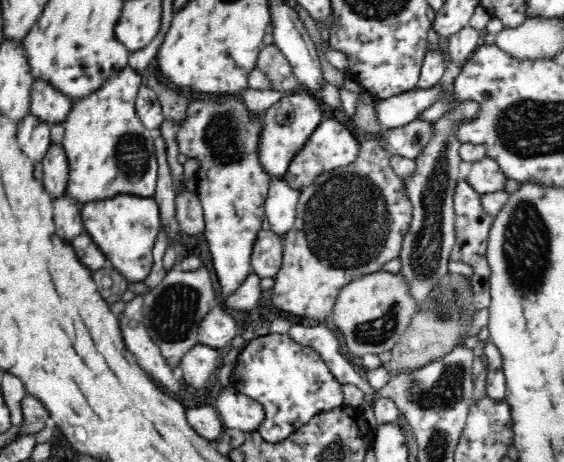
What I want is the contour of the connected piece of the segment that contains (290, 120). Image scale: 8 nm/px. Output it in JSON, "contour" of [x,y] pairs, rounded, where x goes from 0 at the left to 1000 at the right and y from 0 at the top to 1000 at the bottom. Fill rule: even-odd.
{"contour":[[[530,197],[498,212],[470,240],[468,284],[461,305],[461,344],[472,361],[472,372],[479,372],[486,383],[502,383],[509,374],[521,340],[535,327],[541,307],[550,301],[573,260],[567,227],[569,219],[562,210]]]}

